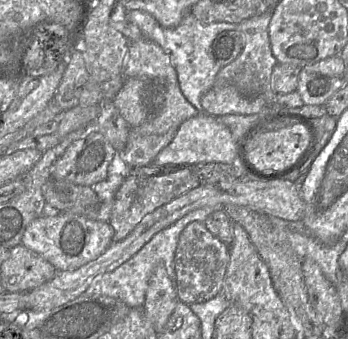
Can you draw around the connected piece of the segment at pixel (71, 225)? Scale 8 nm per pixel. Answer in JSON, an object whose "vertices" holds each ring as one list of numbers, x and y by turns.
{"vertices":[[60,212,53,216,36,218,26,228,21,244,41,255,56,271,77,269,102,255,113,242,113,229,107,221,89,219,70,212]]}

